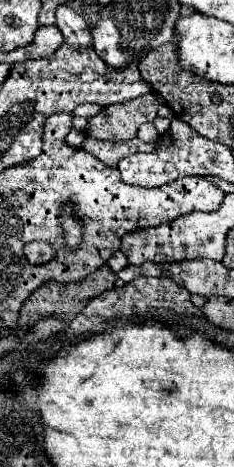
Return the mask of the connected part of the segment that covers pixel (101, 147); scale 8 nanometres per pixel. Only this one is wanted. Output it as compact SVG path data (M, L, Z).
M87 137L81 145L83 151L95 155L103 165L109 165L109 167L115 167L121 159L133 155L133 153L139 153L139 151L151 151L155 149L157 141L155 143L145 143L145 141L139 141L137 137L135 139L129 139L129 141L123 141L123 143L115 143L115 141L99 141L99 139L93 139L93 137Z

